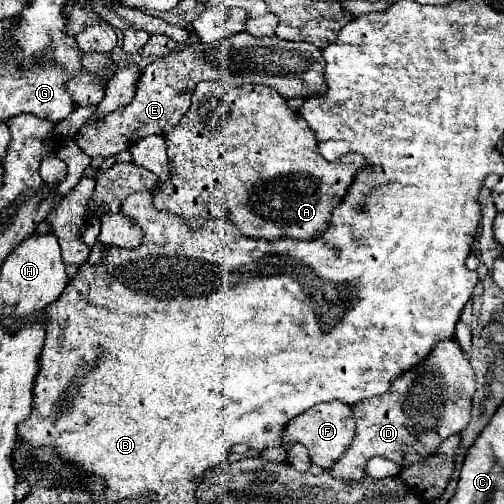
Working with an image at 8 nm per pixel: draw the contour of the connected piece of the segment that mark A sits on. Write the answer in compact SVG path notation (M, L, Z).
M205 80L199 82L193 90L193 98L191 98L191 106L187 110L187 124L177 124L175 130L171 130L165 136L167 142L167 156L169 156L169 182L163 184L155 194L155 206L157 208L165 208L171 214L183 218L191 228L199 228L203 226L205 220L211 218L227 218L231 220L237 230L247 236L247 238L265 238L269 242L279 240L279 238L295 238L295 240L311 240L311 238L321 238L323 230L327 230L329 226L329 218L331 212L335 210L335 206L339 206L339 202L343 202L347 190L351 188L351 182L355 182L355 178L359 176L359 170L367 170L367 160L361 154L345 154L343 158L335 160L335 162L327 162L325 158L321 158L321 154L315 150L315 142L313 142L313 132L309 130L307 122L293 112L285 98L275 92L275 88L271 86L263 86L263 84L241 84L241 86L225 86L219 80Z

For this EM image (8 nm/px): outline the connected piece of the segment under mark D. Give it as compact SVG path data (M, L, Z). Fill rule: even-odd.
M455 340L439 342L435 346L435 350L429 354L427 362L423 362L417 368L409 370L407 374L399 376L391 384L391 390L387 394L361 400L359 404L353 406L355 424L357 424L355 438L353 438L353 444L349 446L349 450L343 452L339 462L329 468L331 476L339 478L341 482L361 482L367 478L367 462L375 456L387 458L405 468L425 462L425 458L429 458L433 454L433 450L439 448L445 438L459 434L467 428L467 422L471 416L473 394L475 394L475 374L471 370L471 364L467 362L465 354L461 352L459 344Z

